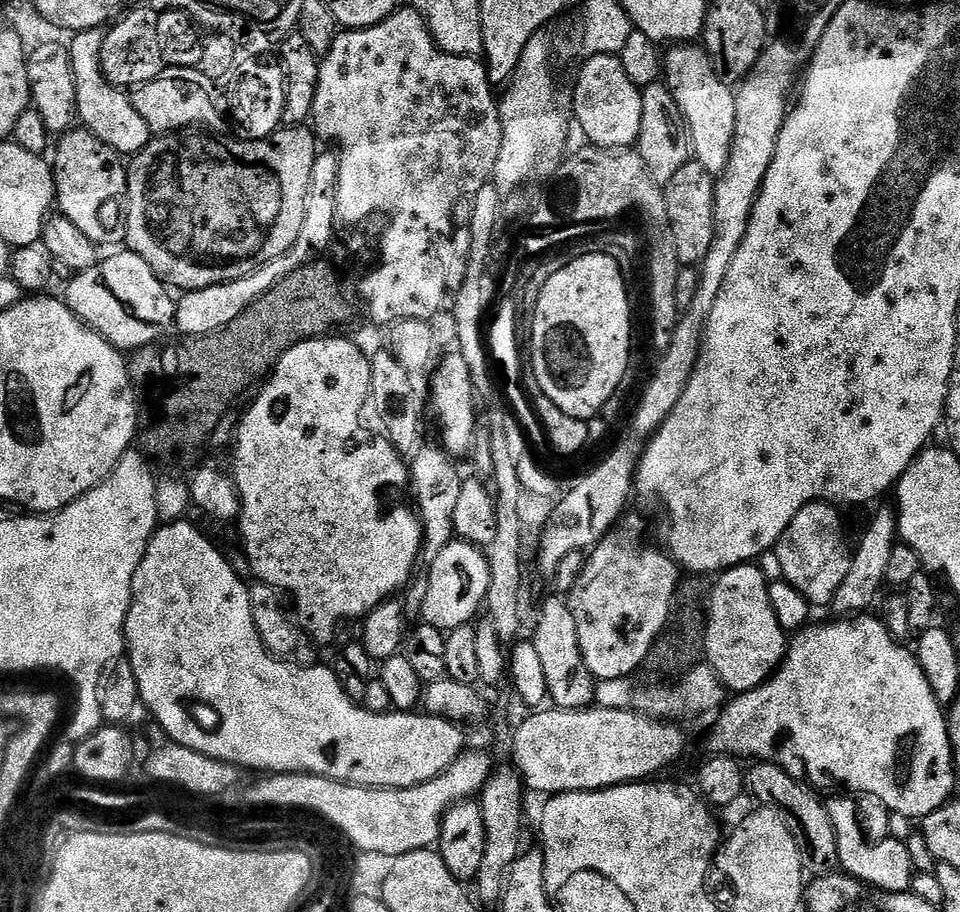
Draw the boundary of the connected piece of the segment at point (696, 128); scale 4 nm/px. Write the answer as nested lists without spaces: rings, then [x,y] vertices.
[[[692,42],[667,49],[662,60],[662,76],[688,128],[691,155],[713,174],[724,171],[736,129],[736,97],[729,85],[723,84],[712,60],[703,47]]]

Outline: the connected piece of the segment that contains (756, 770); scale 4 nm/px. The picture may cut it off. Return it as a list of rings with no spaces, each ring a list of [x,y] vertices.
[[[756,762],[746,772],[746,788],[756,799],[755,803],[769,808],[779,808],[789,821],[798,829],[803,843],[806,845],[806,852],[812,855],[816,864],[825,864],[825,869],[832,870],[839,865],[838,844],[834,826],[834,816],[828,812],[828,805],[822,799],[815,796],[813,789],[803,780],[795,780],[786,770],[782,770],[776,764],[767,762]]]

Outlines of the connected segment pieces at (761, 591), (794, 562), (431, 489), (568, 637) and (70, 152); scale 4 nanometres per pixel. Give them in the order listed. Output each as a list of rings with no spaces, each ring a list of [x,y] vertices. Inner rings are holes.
[[[749,562],[737,564],[734,568],[725,568],[715,577],[716,584],[714,580],[710,588],[710,603],[707,605],[708,626],[704,630],[704,656],[710,667],[720,676],[725,689],[732,694],[748,692],[764,683],[779,668],[786,651],[786,628],[775,617],[768,593],[769,577],[764,577],[763,570],[755,568],[756,566],[755,563]]]
[[[828,502],[806,505],[796,512],[774,549],[774,557],[780,563],[779,575],[812,606],[831,605],[838,586],[842,586],[842,578],[846,578],[846,570],[850,570],[853,549],[850,544],[848,548],[840,516],[835,511],[839,512]]]
[[[434,444],[434,446],[421,445],[420,450],[410,462],[410,484],[411,487],[414,486],[418,502],[416,508],[424,527],[424,542],[420,548],[419,563],[426,568],[432,566],[434,558],[438,558],[438,554],[455,537],[453,512],[464,481],[455,464],[457,463],[453,457],[449,456],[438,444]]]
[[[553,595],[541,602],[540,617],[536,620],[536,629],[530,633],[530,639],[534,650],[538,650],[538,659],[546,674],[551,703],[558,708],[586,708],[598,696],[598,680],[582,658],[582,650],[578,646],[578,626],[574,622],[574,614],[568,607],[567,599]]]
[[[83,126],[73,127],[59,137],[60,145],[56,148],[56,160],[54,159],[54,175],[56,178],[56,204],[58,205],[59,215],[70,218],[90,242],[98,246],[104,244],[123,245],[126,240],[126,232],[120,228],[112,219],[116,215],[121,215],[122,201],[128,195],[128,169],[120,153],[115,152],[106,142],[102,142],[93,132],[89,132]]]

